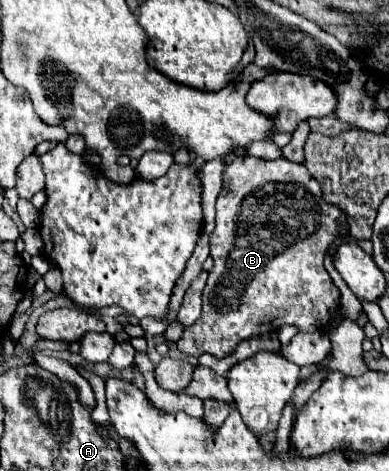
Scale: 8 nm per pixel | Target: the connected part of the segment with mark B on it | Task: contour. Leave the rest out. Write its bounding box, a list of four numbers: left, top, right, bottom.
[176,155,348,359]

